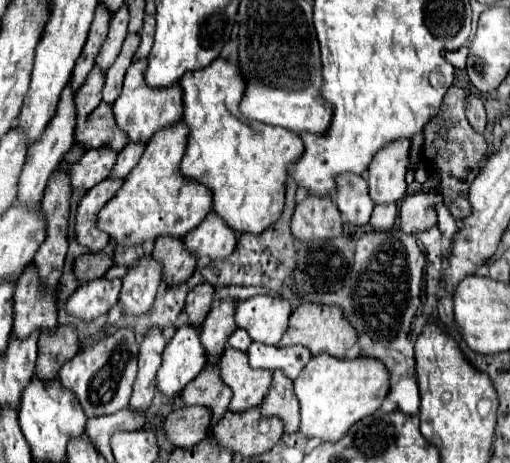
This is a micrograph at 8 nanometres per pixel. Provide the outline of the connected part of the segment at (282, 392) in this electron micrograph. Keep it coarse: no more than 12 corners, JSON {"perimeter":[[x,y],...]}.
{"perimeter":[[282,370],[272,374],[270,390],[258,408],[278,416],[286,434],[298,430],[296,394]]}

